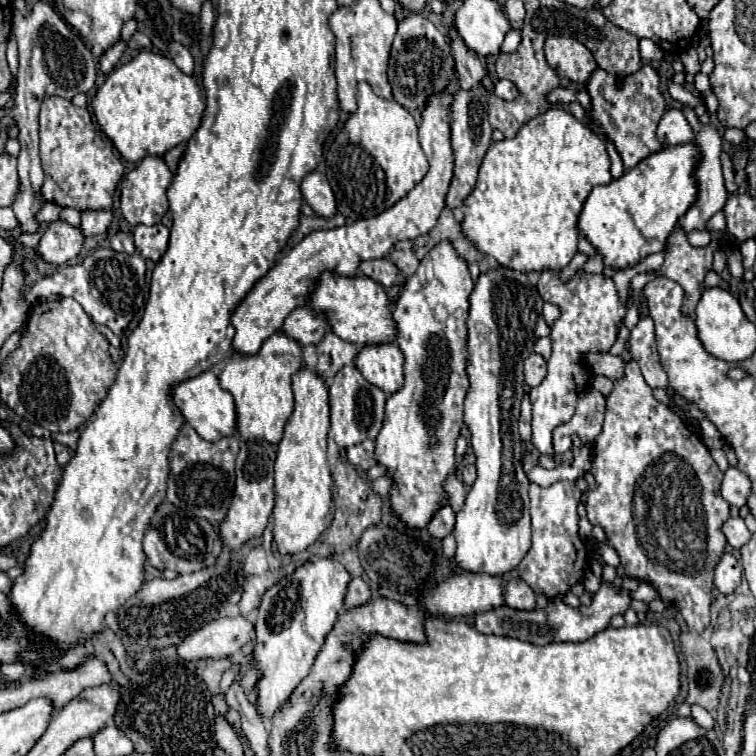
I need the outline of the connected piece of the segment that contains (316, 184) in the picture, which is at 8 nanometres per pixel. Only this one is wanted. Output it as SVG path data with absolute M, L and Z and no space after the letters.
M312 171L310 175L306 175L306 179L302 181L302 195L316 215L324 219L332 219L336 215L336 199L324 173Z

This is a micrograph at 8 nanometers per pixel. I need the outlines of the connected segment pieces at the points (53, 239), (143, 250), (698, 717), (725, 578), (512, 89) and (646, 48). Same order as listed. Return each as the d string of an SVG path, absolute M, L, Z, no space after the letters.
M52 221L40 237L38 251L44 261L64 265L82 251L84 239L86 237L80 227L74 227L66 221Z
M162 223L152 225L152 227L136 225L132 235L134 235L134 245L140 251L140 255L144 259L152 259L154 263L164 255L168 247L168 229Z
M692 705L692 717L694 717L694 721L696 721L698 725L702 725L704 729L712 729L712 727L714 727L712 715L710 715L704 707L700 707L700 705Z
M726 551L720 559L720 563L716 565L716 577L714 577L714 585L720 593L730 595L734 593L734 589L740 585L742 579L742 569L738 565L738 559L734 553Z
M501 79L495 84L494 93L506 101L513 101L518 96L516 86L506 79Z
M640 39L640 57L644 61L656 61L656 59L662 59L664 53L662 53L662 49L654 41Z

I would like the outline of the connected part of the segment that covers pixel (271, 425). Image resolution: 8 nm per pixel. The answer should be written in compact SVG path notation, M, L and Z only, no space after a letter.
M284 331L274 333L268 337L260 351L254 355L232 353L226 361L226 367L220 375L220 385L232 393L238 411L238 437L246 441L266 439L268 443L276 445L282 439L284 425L294 411L294 397L292 397L292 375L300 371L304 365L302 359L302 345L288 337Z

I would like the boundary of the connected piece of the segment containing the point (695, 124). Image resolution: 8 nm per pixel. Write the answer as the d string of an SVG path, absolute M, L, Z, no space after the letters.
M684 107L682 109L688 123L692 125L696 137L694 137L694 143L700 151L700 163L696 167L696 181L698 181L698 201L686 211L686 215L680 219L680 227L690 233L690 231L704 231L706 229L706 223L708 219L720 211L724 205L726 205L726 199L728 199L728 193L726 193L726 187L724 187L724 177L722 177L722 165L720 165L720 151L722 151L722 141L720 141L720 135L716 133L716 129L712 125L702 125L698 121L698 117L694 115L692 107Z

